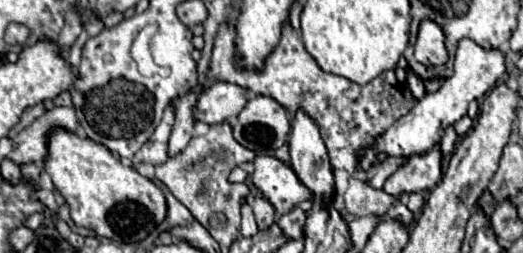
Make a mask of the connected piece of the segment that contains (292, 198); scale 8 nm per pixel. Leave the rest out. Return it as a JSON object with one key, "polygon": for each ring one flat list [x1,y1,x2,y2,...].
{"polygon":[[270,155,254,159,252,181,258,191,274,205,276,215,292,211,296,205,312,199,314,195,310,193,310,189,306,189,306,185,302,185,290,165]]}

